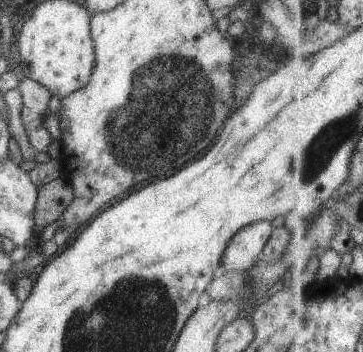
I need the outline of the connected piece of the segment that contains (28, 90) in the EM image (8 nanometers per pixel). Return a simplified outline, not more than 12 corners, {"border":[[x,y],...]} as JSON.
{"border":[[25,76],[16,89],[20,119],[36,152],[46,152],[43,127],[50,91]]}

